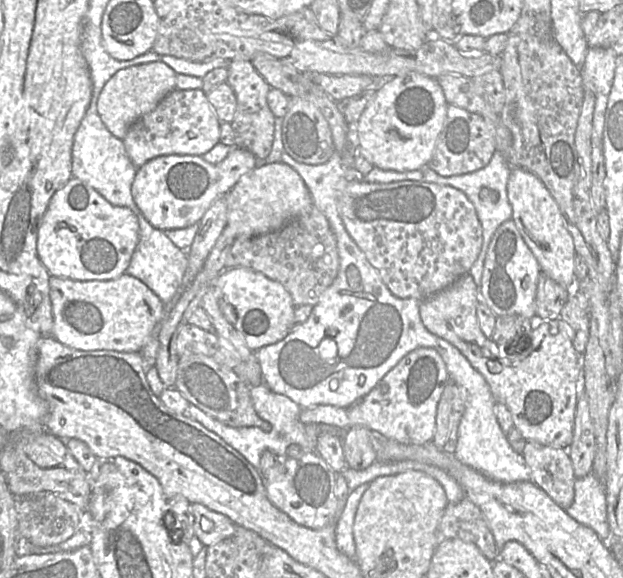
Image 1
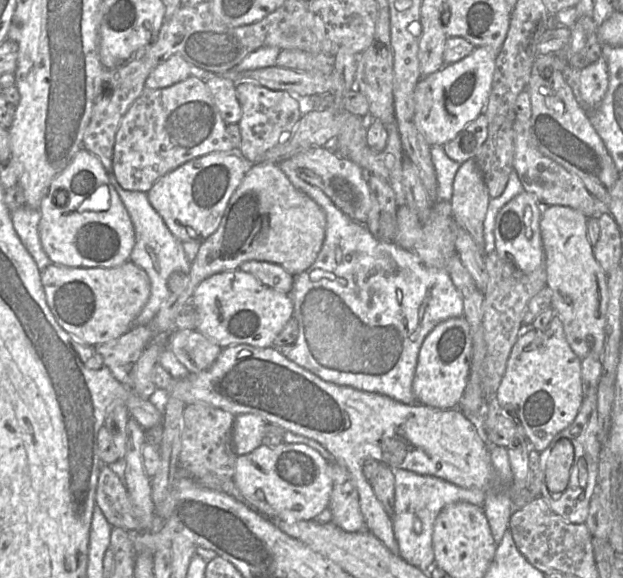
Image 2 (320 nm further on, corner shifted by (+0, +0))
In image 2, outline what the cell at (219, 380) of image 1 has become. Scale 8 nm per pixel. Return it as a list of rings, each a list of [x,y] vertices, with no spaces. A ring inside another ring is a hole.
[[[196,329],[175,330],[167,345],[190,373],[208,369],[222,351],[219,345]]]

